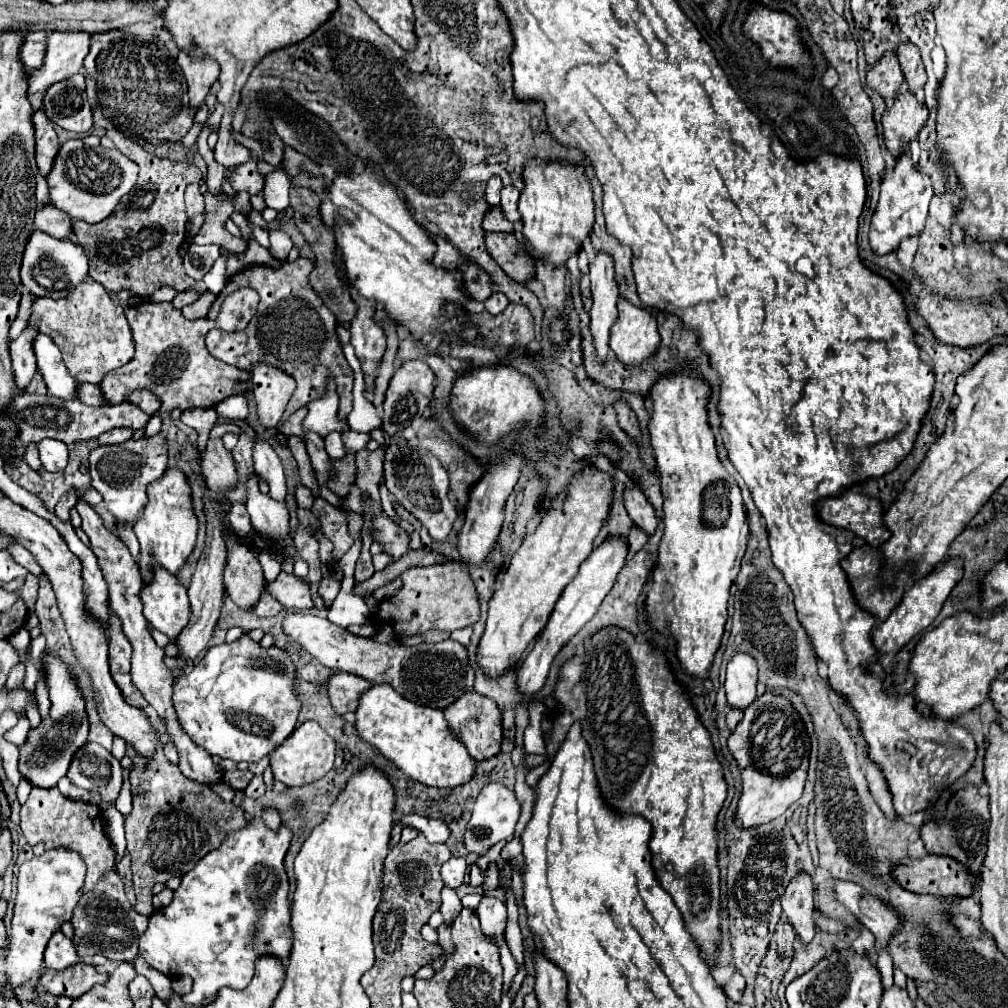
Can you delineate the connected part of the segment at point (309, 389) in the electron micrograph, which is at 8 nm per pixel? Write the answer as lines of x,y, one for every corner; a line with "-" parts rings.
298,258
294,262
286,262
278,270
272,266
252,266
228,278
224,290
210,306
208,318
214,320
220,312
220,304
224,302
224,298
244,286
254,288
260,294
260,306
250,326
242,332
228,334
222,330
210,330
206,334
206,348
214,358
248,372
256,362
266,362
288,372
298,382
298,388
288,402
284,420
298,408
306,406
310,400
320,398
326,388
326,378
332,376
336,380
340,396
340,418
344,420
352,410
352,368
348,366
338,342
336,316
324,306
322,298
312,292
312,286
308,282
310,272
312,260

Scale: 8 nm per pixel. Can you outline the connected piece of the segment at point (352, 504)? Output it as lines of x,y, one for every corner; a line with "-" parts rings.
355,483
352,484
348,496
346,496
346,498
340,497
340,499
343,502
343,504
351,508
352,511
355,511
357,514
360,515
364,514
364,508
361,504
362,503
361,491

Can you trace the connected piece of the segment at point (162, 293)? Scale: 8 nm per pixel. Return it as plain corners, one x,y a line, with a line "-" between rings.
160,286
152,296
150,296
150,300
152,302
156,302
156,300
160,300
160,302
172,302
172,298
176,296
176,290
172,288
172,286

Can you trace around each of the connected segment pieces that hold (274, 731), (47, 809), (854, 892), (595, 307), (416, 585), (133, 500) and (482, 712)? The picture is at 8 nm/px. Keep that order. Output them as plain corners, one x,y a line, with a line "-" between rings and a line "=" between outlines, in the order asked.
248,634
240,636
232,644
218,644
206,650
204,658
192,666
192,670
174,680
172,702
184,732
202,746
210,756
228,758
232,762
256,762
268,756
276,746
280,746
294,730
300,712
300,700
294,690
296,666
286,650
278,646
262,648
=
32,788
28,802
20,810
22,814
22,832
30,846
44,842
46,848
70,848
76,850
88,866
86,886
84,890
92,890
100,876
114,868
114,850
110,848
110,840
104,832
102,812
96,804
70,800
60,794
58,788
=
836,880
836,898
854,914
854,918
858,918
858,922
868,928
874,936
876,936
876,952
878,952
878,960
876,960
876,966
882,974
882,984
886,990
890,989
894,985
893,974
893,961
892,956
888,954
888,942
900,932
902,928
902,922
904,922
904,916
886,900
882,900
880,896
876,894
870,894
868,890
864,890
862,886
854,884
854,882
842,882
842,880
=
598,252
590,262
590,280
592,280
592,308
590,308
590,328
594,336
594,346
598,350
598,358
608,356
608,340
612,322
616,322
618,310
618,284
614,280
614,262
606,252
=
460,562
434,564
434,566
416,566
402,574
402,590
380,604
374,624
378,628
378,642
396,644
406,636
422,634
428,630
458,630
472,626
480,618
480,604
476,586
=
162,432
150,438
128,440
112,446
110,444
98,446
92,448
88,456
92,486
102,494
114,518
118,522
130,522
130,524
134,524
144,512
146,486
158,480
166,472
166,464
168,464
168,448
166,448
166,436
=
468,692
460,696
456,702
452,702
446,710
444,716
452,730
456,730
468,748
468,754
474,760
486,760
492,758
500,752
502,746
502,712
496,708
496,702
492,702
488,696
482,696
478,692

